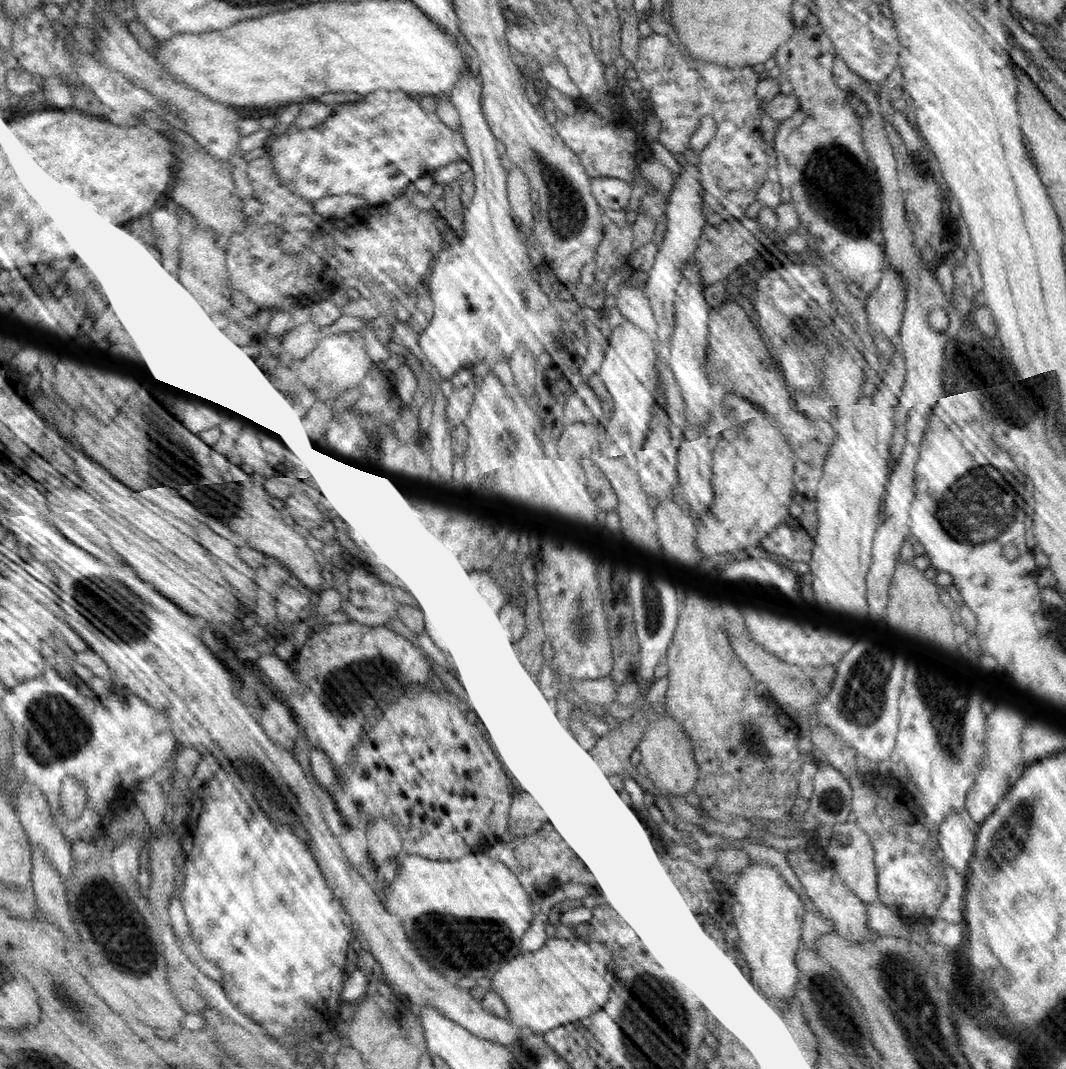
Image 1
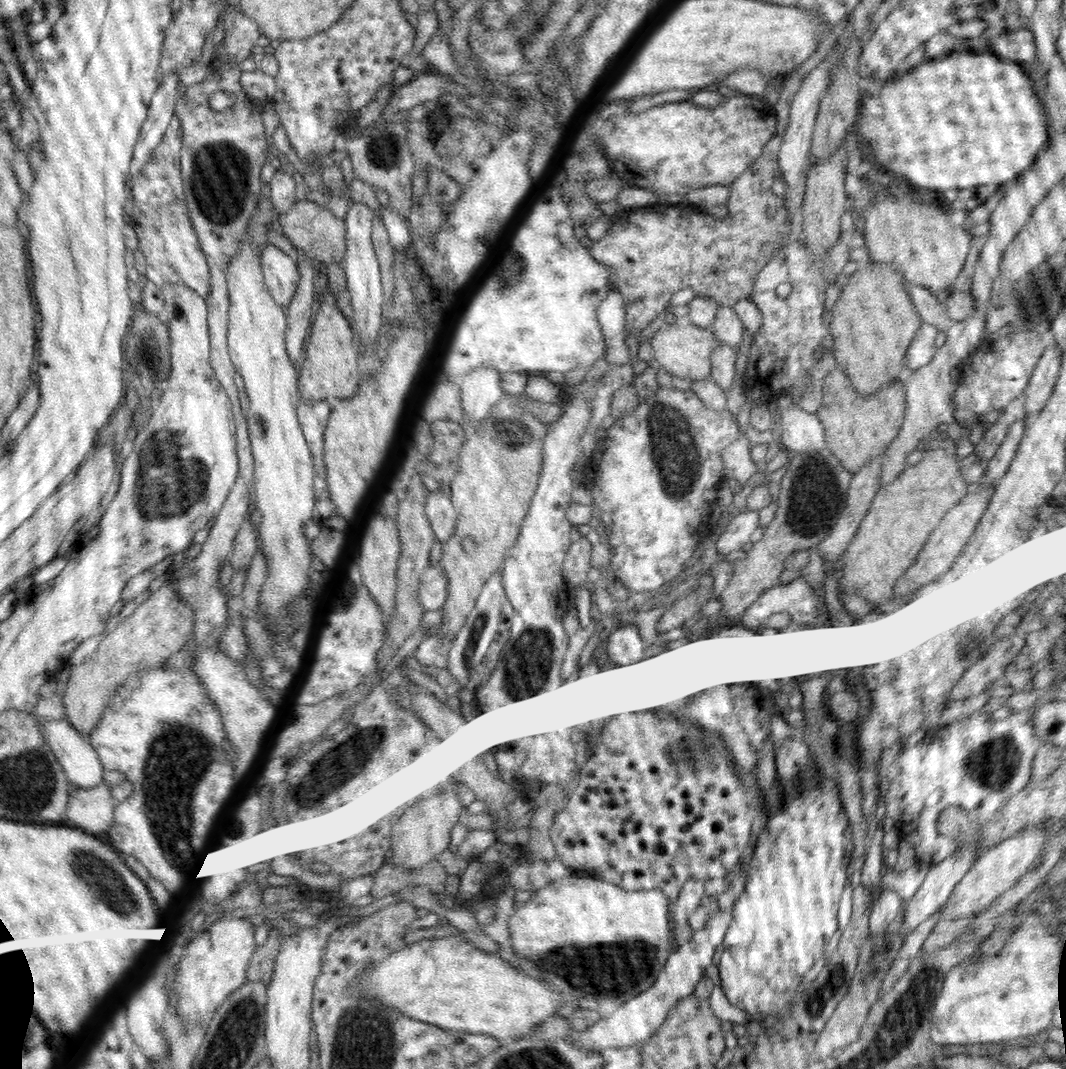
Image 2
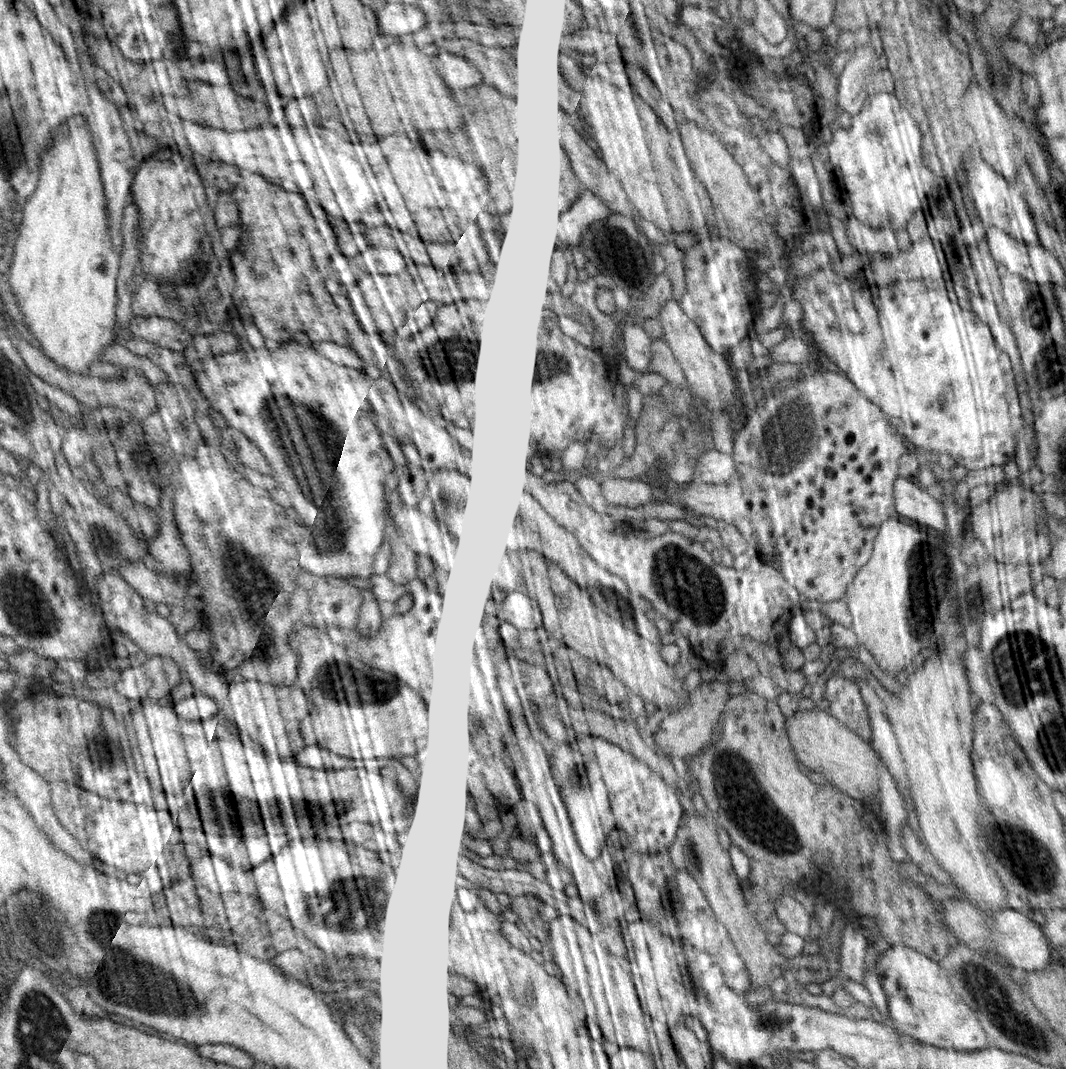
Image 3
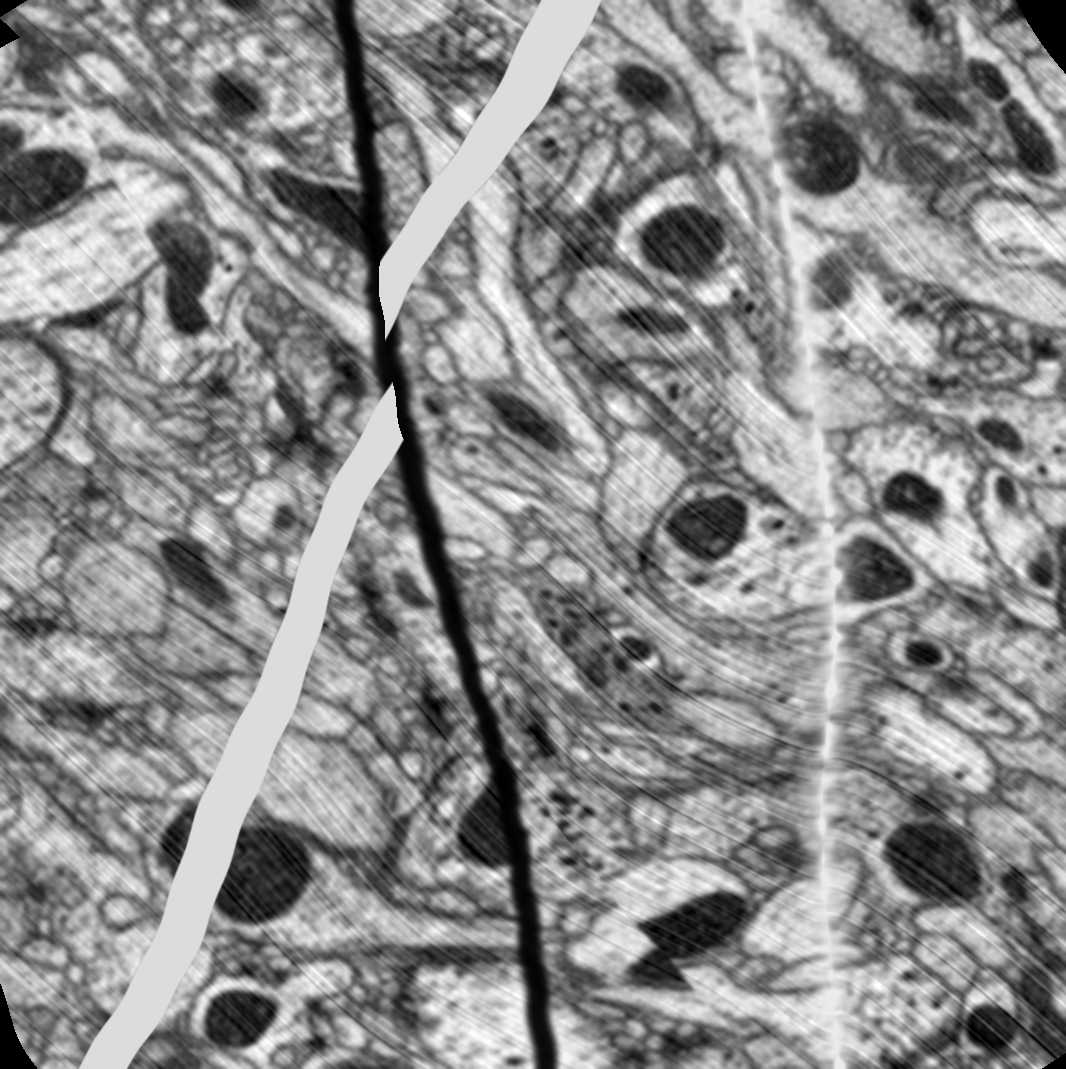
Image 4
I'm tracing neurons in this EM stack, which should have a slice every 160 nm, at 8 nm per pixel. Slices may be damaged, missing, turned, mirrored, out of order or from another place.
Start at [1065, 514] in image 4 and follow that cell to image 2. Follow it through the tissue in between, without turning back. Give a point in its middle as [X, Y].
[89, 814]

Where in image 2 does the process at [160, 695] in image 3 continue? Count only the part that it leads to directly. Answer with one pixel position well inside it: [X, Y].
[315, 230]

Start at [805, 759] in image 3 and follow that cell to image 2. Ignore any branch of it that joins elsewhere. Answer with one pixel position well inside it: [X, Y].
[422, 834]

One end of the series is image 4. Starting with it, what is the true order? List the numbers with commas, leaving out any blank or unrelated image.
4, 1, 2, 3

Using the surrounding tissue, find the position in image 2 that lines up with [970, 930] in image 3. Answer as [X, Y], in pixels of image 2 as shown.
[278, 1016]

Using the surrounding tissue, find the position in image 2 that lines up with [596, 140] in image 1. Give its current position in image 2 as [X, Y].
[455, 131]

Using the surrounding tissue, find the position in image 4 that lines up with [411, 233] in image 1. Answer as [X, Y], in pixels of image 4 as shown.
[247, 344]

